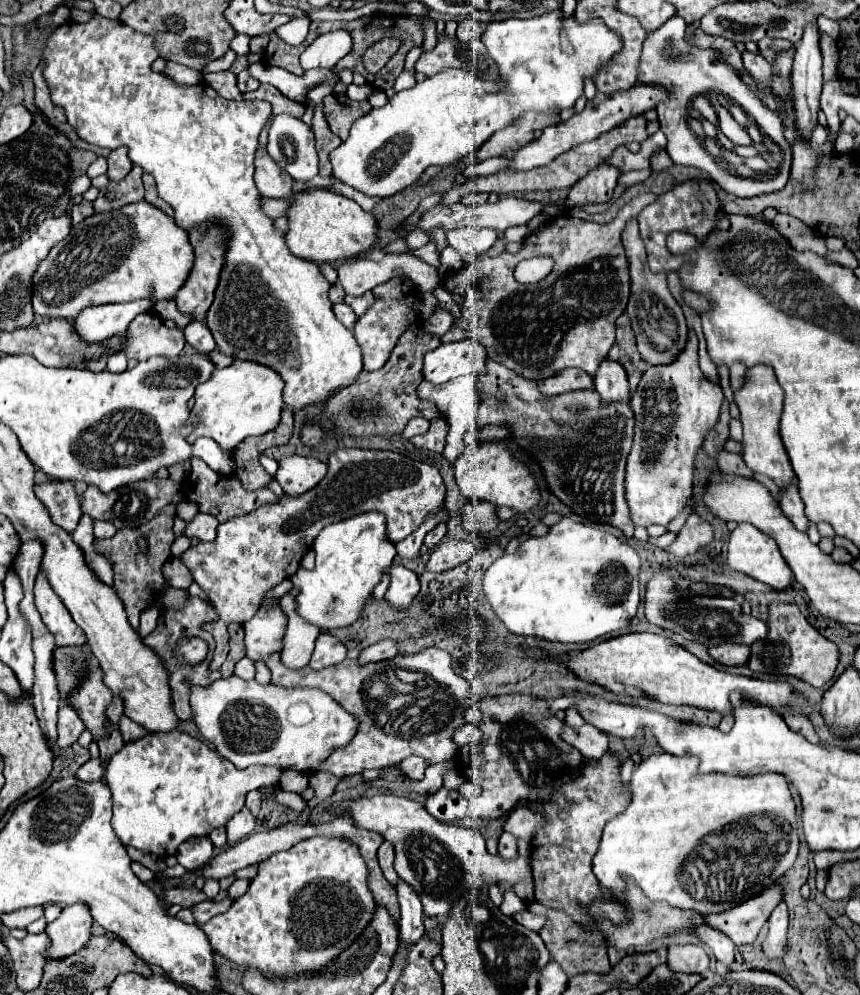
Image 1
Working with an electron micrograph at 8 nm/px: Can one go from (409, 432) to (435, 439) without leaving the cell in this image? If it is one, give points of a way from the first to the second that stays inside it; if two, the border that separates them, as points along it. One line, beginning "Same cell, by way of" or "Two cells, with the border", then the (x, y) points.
Two cells, with the border (410, 439), (427, 432), (427, 430), (429, 430), (430, 428), (431, 421)

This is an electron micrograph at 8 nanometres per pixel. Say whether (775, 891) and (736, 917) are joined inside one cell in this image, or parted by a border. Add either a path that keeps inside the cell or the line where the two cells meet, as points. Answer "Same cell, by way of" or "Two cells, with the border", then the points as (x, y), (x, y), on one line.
Same cell, by way of (755, 905)

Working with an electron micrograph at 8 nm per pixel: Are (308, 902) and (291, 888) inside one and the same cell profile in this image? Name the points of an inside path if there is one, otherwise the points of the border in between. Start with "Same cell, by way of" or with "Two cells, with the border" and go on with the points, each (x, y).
Same cell, by way of (294, 902)

